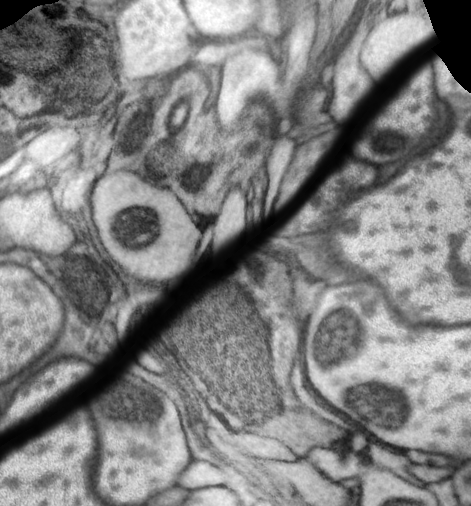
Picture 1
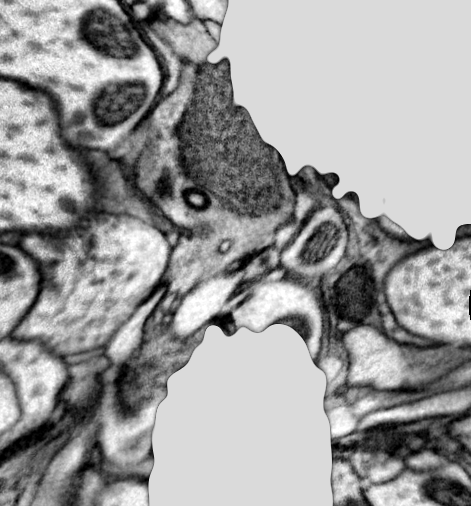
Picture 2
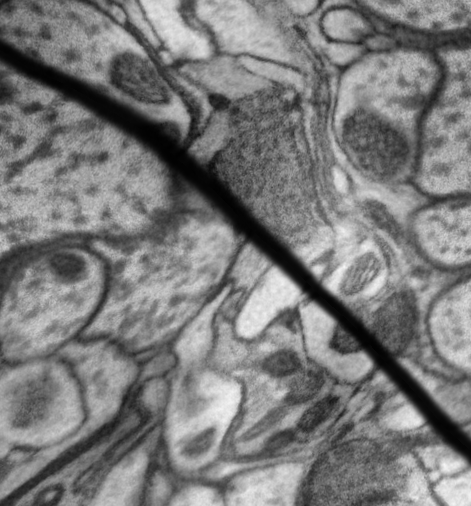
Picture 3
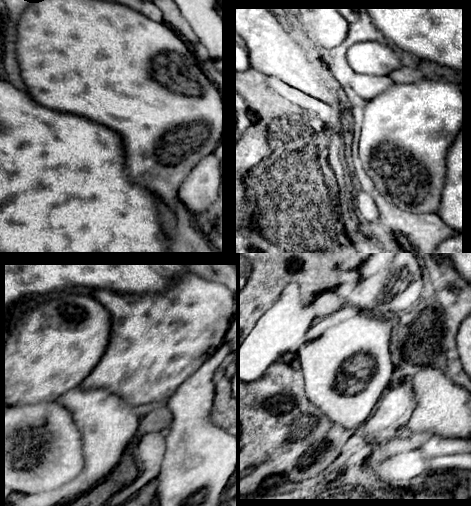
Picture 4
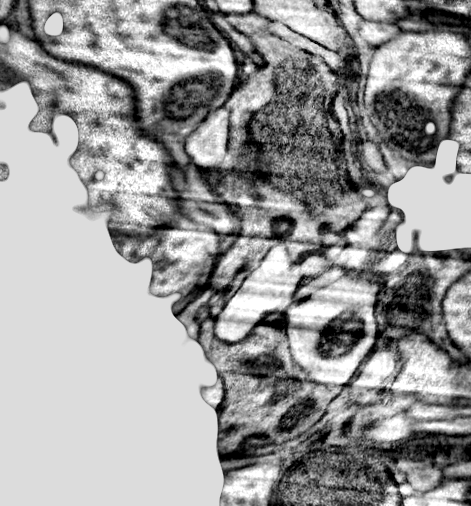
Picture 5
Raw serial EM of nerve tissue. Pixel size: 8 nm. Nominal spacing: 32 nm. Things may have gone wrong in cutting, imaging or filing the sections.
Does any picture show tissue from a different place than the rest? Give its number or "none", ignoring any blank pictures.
none

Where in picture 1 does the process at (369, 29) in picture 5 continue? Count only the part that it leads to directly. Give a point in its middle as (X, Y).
(201, 473)

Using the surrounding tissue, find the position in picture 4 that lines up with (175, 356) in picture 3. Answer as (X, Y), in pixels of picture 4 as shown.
(173, 412)

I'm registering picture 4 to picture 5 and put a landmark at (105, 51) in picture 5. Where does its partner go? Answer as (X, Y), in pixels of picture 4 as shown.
(95, 100)

